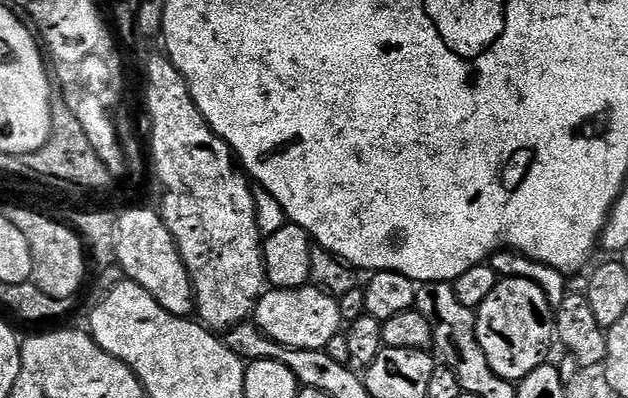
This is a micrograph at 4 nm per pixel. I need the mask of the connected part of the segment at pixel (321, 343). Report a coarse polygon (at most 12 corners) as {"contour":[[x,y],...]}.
{"contour":[[314,284],[268,289],[253,322],[278,345],[326,350],[344,325]]}

